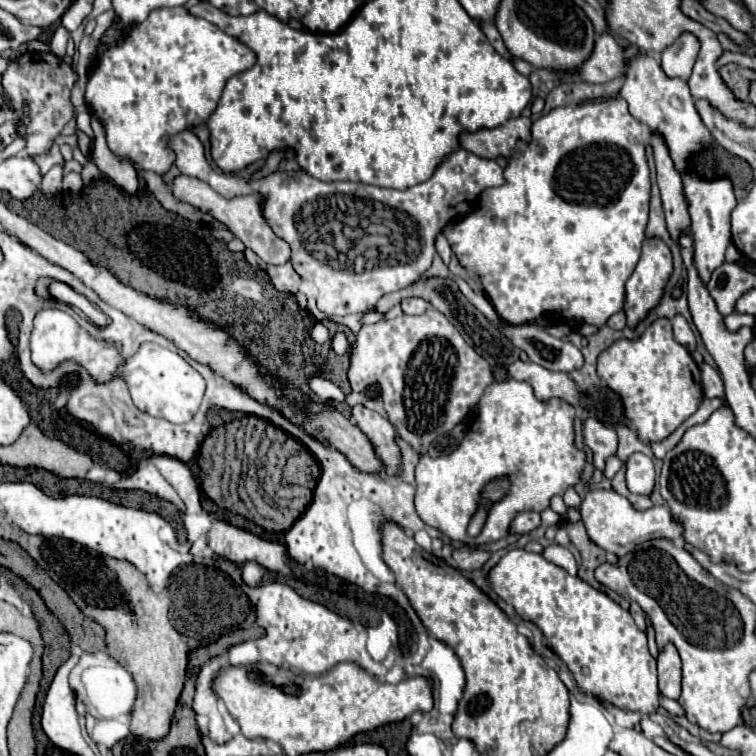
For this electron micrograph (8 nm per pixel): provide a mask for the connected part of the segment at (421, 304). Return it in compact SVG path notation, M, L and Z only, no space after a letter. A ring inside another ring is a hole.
M412 297L412 299L402 299L402 301L400 301L400 307L402 307L402 311L404 311L406 315L422 315L430 305L428 305L424 299Z

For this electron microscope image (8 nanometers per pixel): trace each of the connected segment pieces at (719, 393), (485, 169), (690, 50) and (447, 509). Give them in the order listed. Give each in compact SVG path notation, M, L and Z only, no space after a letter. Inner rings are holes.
M702 363L700 371L702 371L702 389L704 389L704 395L706 397L718 397L718 399L724 401L724 383L722 383L722 377L720 377L718 369Z
M182 131L170 139L170 147L176 151L176 167L182 175L196 177L204 183L208 183L218 195L232 199L238 195L252 195L258 193L262 197L262 217L272 227L272 231L284 239L292 247L292 265L296 273L314 283L318 289L318 309L326 313L328 317L340 317L348 313L364 313L368 307L376 305L378 299L386 293L400 291L414 281L420 279L420 275L430 267L434 257L434 237L442 231L442 227L458 217L470 211L472 203L478 199L478 195L488 187L498 187L506 183L502 167L492 159L482 159L466 149L452 151L444 163L440 163L434 169L434 175L422 183L412 185L410 189L398 191L398 189L382 189L374 185L364 183L324 183L308 173L304 169L298 171L274 171L268 177L248 181L244 177L236 177L232 173L214 171L210 161L206 159L206 151L202 141L192 131ZM446 189L448 197L440 197L440 193Z
M682 33L678 37L678 41L662 53L662 71L664 71L664 75L670 77L670 79L678 77L682 81L688 81L690 71L694 67L694 59L698 55L698 49L700 49L698 39L690 33Z
M506 379L502 383L492 383L480 403L478 403L478 417L472 423L470 431L466 433L464 441L456 451L452 451L446 457L420 457L416 465L416 511L424 523L430 527L442 531L450 539L468 543L468 545L484 545L498 541L508 535L508 525L512 523L516 513L522 511L544 511L550 505L550 499L554 495L562 495L568 487L576 485L580 481L580 473L584 467L584 451L574 447L574 407L566 403L564 399L548 399L538 401L532 393L532 387L526 381ZM496 477L508 477L512 487L510 493L500 501L494 503L494 507L488 513L488 521L478 537L470 537L466 533L468 521L478 509L480 491L484 485Z

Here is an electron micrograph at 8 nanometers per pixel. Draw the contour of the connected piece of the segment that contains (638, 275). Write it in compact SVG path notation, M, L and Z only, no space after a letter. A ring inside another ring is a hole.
M646 239L642 257L626 283L624 311L628 325L634 327L646 313L658 305L664 285L672 273L670 249L660 239Z

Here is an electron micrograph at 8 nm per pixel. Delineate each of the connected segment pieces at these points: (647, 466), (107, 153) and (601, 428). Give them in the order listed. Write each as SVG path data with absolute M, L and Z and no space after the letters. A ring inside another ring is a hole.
M634 453L628 461L626 461L626 483L628 489L636 495L646 495L650 497L654 491L654 465L652 459L642 455L642 453Z
M92 117L92 155L90 161L104 173L108 175L118 187L122 187L126 193L134 195L138 191L138 175L136 169L132 165L130 159L126 157L118 157L114 155L108 145L106 145L106 131L102 127L102 123L98 123L98 119Z
M586 419L584 423L584 441L592 449L592 465L594 469L604 473L606 459L616 455L618 449L618 435L612 427L602 425L596 419Z

